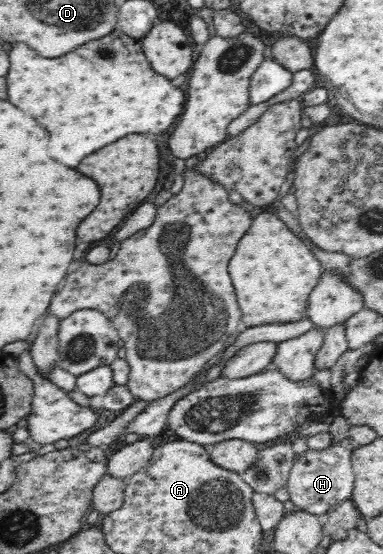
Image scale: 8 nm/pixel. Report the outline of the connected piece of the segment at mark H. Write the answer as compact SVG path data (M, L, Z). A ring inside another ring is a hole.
M347 436L338 442L331 442L328 447L322 450L308 448L306 452L302 452L302 456L294 456L293 465L285 487L288 489L289 500L293 502L295 510L302 510L312 515L320 516L321 514L327 514L338 503L351 500L355 479L351 459L354 449L356 449L355 443L350 436Z

